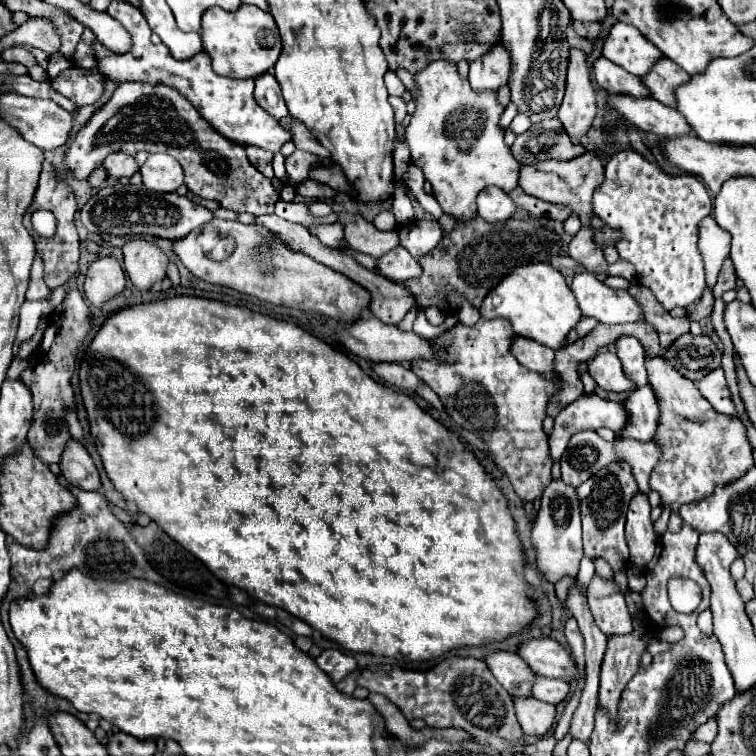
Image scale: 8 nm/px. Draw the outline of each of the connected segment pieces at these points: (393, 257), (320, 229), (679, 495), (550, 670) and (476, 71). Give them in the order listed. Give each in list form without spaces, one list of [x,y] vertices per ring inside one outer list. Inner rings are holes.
[[[395,247],[387,255],[383,255],[377,263],[379,263],[381,275],[391,279],[391,281],[395,281],[395,283],[401,283],[405,279],[417,277],[421,273],[419,263],[403,247]]]
[[[339,221],[330,225],[314,225],[307,228],[308,231],[316,236],[328,247],[338,249],[340,242],[344,238],[343,225]]]
[[[659,357],[647,359],[645,367],[649,373],[649,383],[655,387],[655,393],[657,393],[659,405],[661,405],[661,419],[659,419],[655,439],[659,439],[659,445],[663,447],[663,459],[661,459],[661,463],[657,463],[655,471],[651,473],[649,483],[651,483],[651,489],[661,495],[663,509],[679,511],[679,507],[685,503],[701,501],[701,499],[709,497],[717,485],[729,485],[729,483],[741,479],[749,469],[755,467],[753,449],[747,441],[745,427],[737,417],[717,413],[711,407],[711,403],[699,393],[699,389],[695,387],[693,381],[683,379],[669,363],[665,365]]]
[[[551,637],[523,641],[517,647],[517,655],[523,657],[537,675],[565,681],[577,679],[577,667],[571,655]]]
[[[499,43],[495,51],[483,55],[483,59],[475,59],[469,67],[469,83],[477,93],[483,91],[497,91],[509,79],[509,55],[503,51]]]

